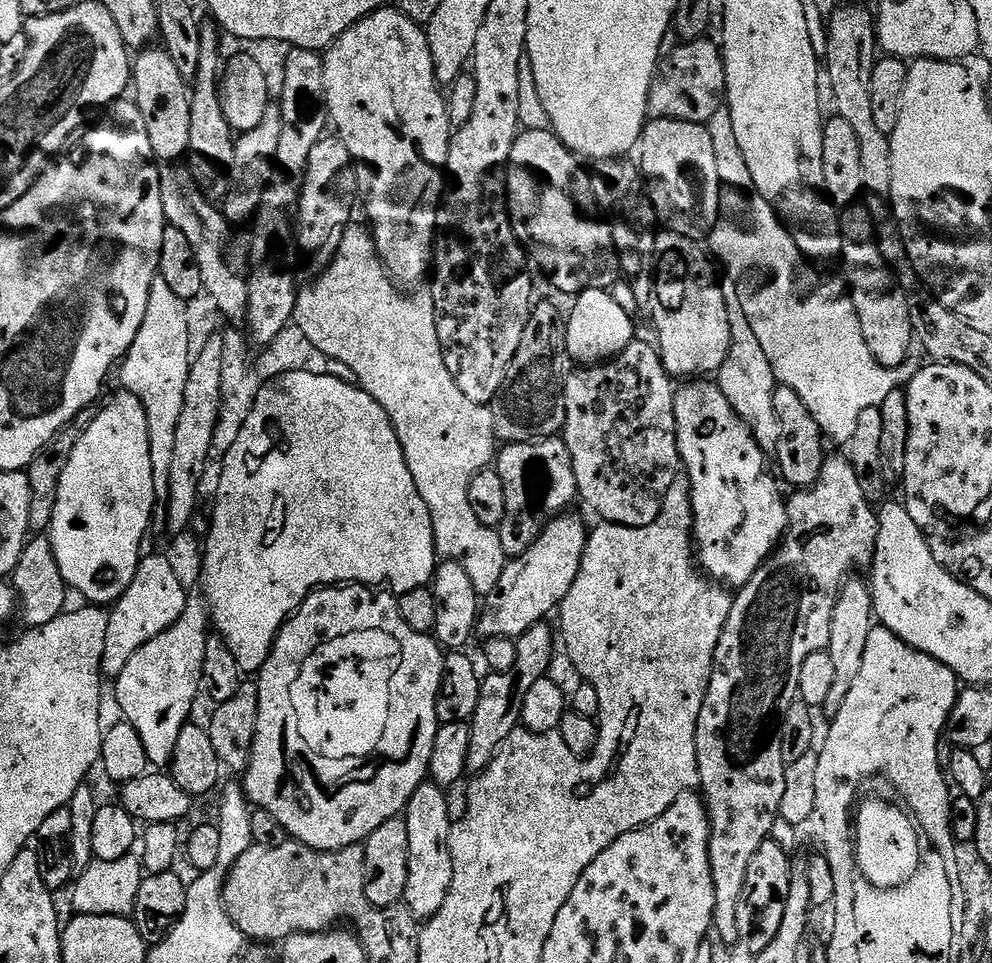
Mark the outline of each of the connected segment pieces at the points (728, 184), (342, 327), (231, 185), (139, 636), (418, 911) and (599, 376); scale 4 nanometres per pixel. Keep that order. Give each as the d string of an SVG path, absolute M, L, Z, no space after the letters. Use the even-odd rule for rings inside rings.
M721 106L706 127L710 142L714 142L714 159L721 187L718 222L710 233L711 255L718 264L720 259L721 269L724 267L728 271L727 279L736 287L738 302L742 302L742 314L746 314L750 327L754 329L777 381L783 387L794 390L794 394L806 402L806 410L814 414L814 422L818 422L820 431L831 443L833 440L840 446L847 446L858 427L862 410L886 404L889 395L905 383L906 377L911 378L916 373L917 361L912 358L905 360L902 371L883 368L876 361L874 354L870 354L870 346L866 346L862 338L862 322L858 322L858 310L854 310L852 299L840 300L839 286L827 284L818 273L812 272L813 265L794 242L784 221L777 216L772 204L756 192L754 178L750 178L746 158L734 135L734 118L727 106Z
M350 226L342 234L342 242L338 246L336 257L330 261L327 268L317 275L320 277L309 288L301 287L299 289L296 298L295 327L300 328L302 334L306 334L306 338L310 338L310 342L314 342L314 346L318 346L318 350L322 350L322 354L350 366L350 370L354 370L356 375L356 384L363 388L366 394L370 394L370 398L374 398L374 402L378 402L378 406L382 406L382 410L386 410L386 414L392 420L392 425L398 436L398 442L404 451L406 466L410 466L410 474L414 476L414 486L418 486L418 494L422 494L422 502L426 502L426 506L430 510L437 557L458 562L462 566L462 570L466 570L466 574L470 574L470 582L474 582L474 590L477 594L486 598L494 590L494 586L498 586L498 578L502 578L506 557L502 550L499 531L495 528L482 526L478 522L478 518L474 518L474 510L470 506L470 494L468 491L470 490L470 482L476 476L476 473L485 471L493 463L498 452L492 409L482 404L470 402L470 398L466 398L466 394L462 394L462 390L458 390L454 378L450 378L450 370L446 370L442 346L438 342L436 299L433 298L431 291L424 290L424 292L418 293L417 296L403 296L400 293L403 291L398 287L396 281L388 275L387 268L380 261L380 255L376 249L375 242L372 240L371 231L367 227L356 227Z
M276 102L269 103L262 122L258 122L254 130L241 132L236 136L234 162L228 178L228 192L222 201L222 211L229 224L239 226L246 223L247 225L259 210L264 192L274 179L272 168L274 172L278 154L278 138L282 138L282 114L280 105Z
M145 555L134 574L134 582L126 586L120 599L111 605L106 626L106 650L100 659L103 675L115 678L122 674L126 662L152 637L162 634L184 613L184 608L190 602L190 596L184 591L181 583L173 573L167 555Z
M425 782L417 786L408 799L406 815L406 834L410 836L410 866L406 878L403 903L411 910L417 921L426 922L446 902L450 882L454 878L454 862L448 840L452 836L454 816L448 813L448 800L445 789L437 784Z
M634 339L615 359L599 366L581 367L578 370L581 372L564 380L566 422L562 439L570 450L579 499L584 499L601 521L627 528L650 526L658 518L666 494L677 483L682 468L676 454L674 380L664 369L659 351L651 343L643 344L640 340Z

